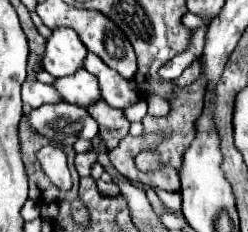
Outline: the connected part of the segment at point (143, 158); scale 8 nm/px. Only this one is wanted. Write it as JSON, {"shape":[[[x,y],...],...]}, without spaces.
{"shape":[[[204,72],[198,76],[196,82],[192,82],[190,86],[176,86],[172,96],[170,96],[170,112],[168,116],[164,118],[152,118],[150,114],[146,114],[142,118],[142,126],[144,126],[144,134],[150,134],[150,132],[158,132],[162,134],[162,140],[160,144],[154,148],[154,150],[144,150],[136,156],[136,168],[140,172],[156,172],[160,168],[160,164],[166,164],[166,166],[172,166],[176,170],[180,170],[182,166],[182,160],[184,160],[184,152],[188,150],[190,142],[196,138],[196,120],[202,112],[202,98],[204,98],[204,92],[206,92],[206,76]]]}

